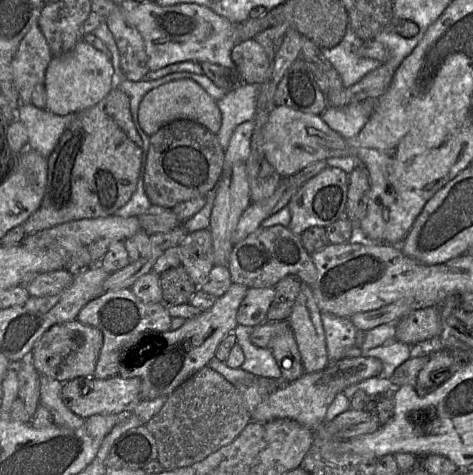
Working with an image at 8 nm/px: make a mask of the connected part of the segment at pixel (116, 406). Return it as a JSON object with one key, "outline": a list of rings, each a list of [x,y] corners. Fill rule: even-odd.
{"outline":[[[118,375],[107,379],[76,377],[63,383],[61,397],[65,406],[75,415],[87,419],[93,415],[130,414],[141,401],[141,380]]]}

